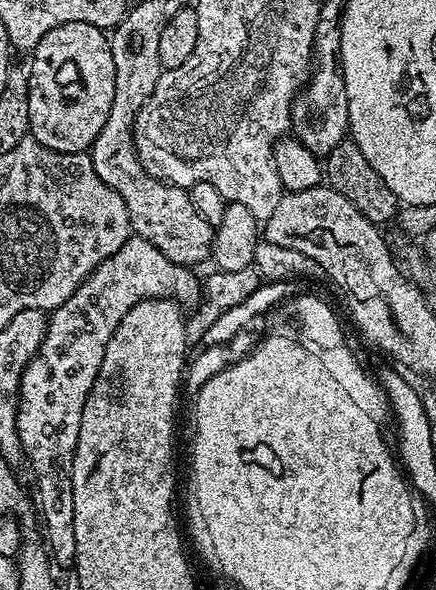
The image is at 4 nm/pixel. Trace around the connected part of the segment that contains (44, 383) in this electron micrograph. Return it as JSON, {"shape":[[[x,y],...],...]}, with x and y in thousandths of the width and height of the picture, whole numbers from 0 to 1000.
{"shape":[[[303,398],[250,437],[241,437],[190,475],[190,483],[154,510],[115,531],[108,564],[85,600],[62,615],[62,625],[44,639],[44,693],[39,695],[39,736],[53,773],[80,798],[89,819],[89,868],[99,873],[96,907],[103,910],[112,942],[128,958],[170,958],[177,939],[177,910],[167,905],[167,769],[177,763],[186,695],[195,695],[195,675],[232,627],[232,607],[241,607],[241,586],[259,573],[259,559],[326,508],[394,508],[413,519],[456,515],[461,475],[445,468],[427,447],[388,444],[374,431],[321,400]]]}

